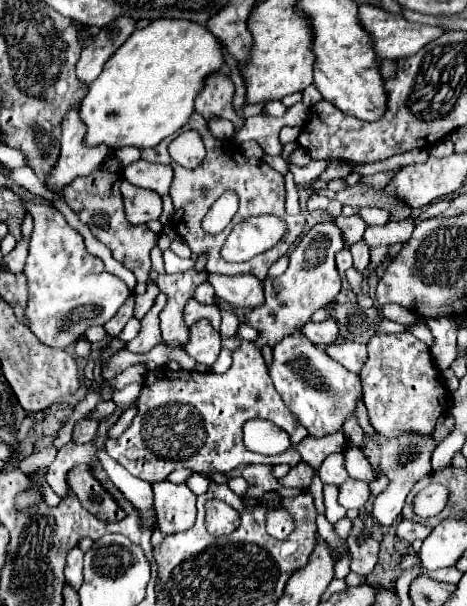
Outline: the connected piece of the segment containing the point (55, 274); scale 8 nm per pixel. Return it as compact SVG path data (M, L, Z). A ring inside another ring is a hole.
M23 196L22 201L34 217L34 231L23 270L28 280L28 329L42 345L66 349L76 343L88 327L104 325L112 319L118 307L128 299L130 289L122 279L110 275L98 257L86 251L82 235L66 223L51 202L39 196Z

